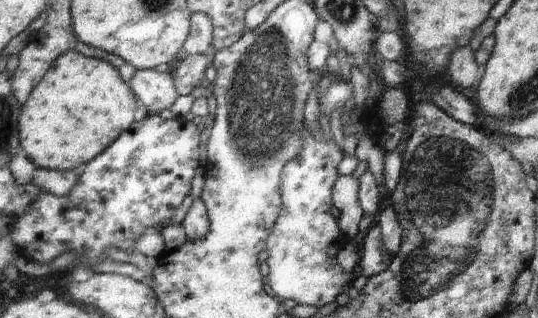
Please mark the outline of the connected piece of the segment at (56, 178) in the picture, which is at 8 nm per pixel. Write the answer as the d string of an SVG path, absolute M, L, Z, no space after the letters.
M81 165L79 168L70 171L55 171L37 167L37 170L33 172L31 183L49 194L59 197L65 196L79 184L81 174L85 172L85 168L86 165Z

